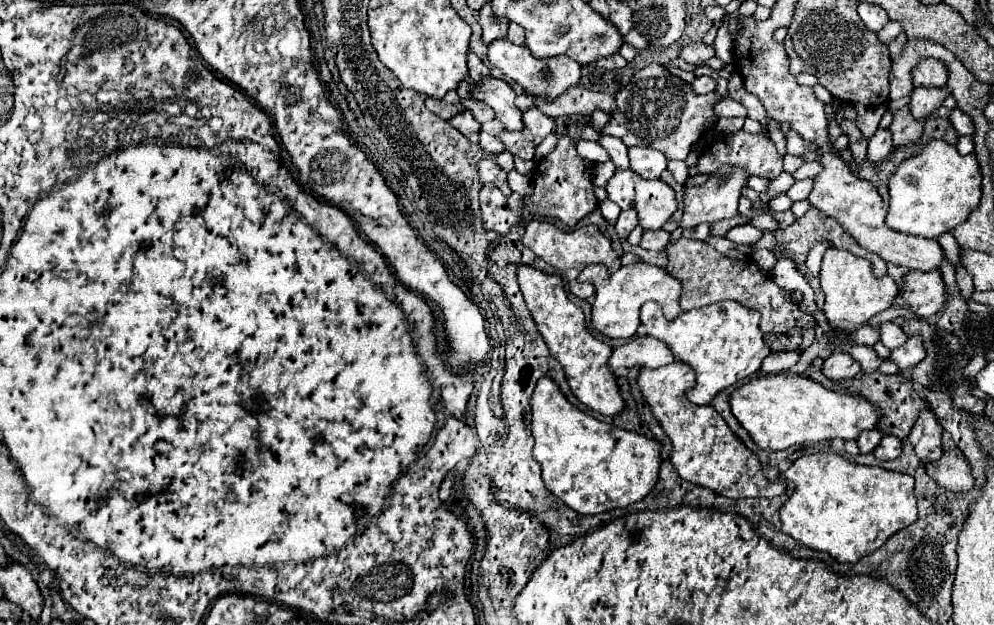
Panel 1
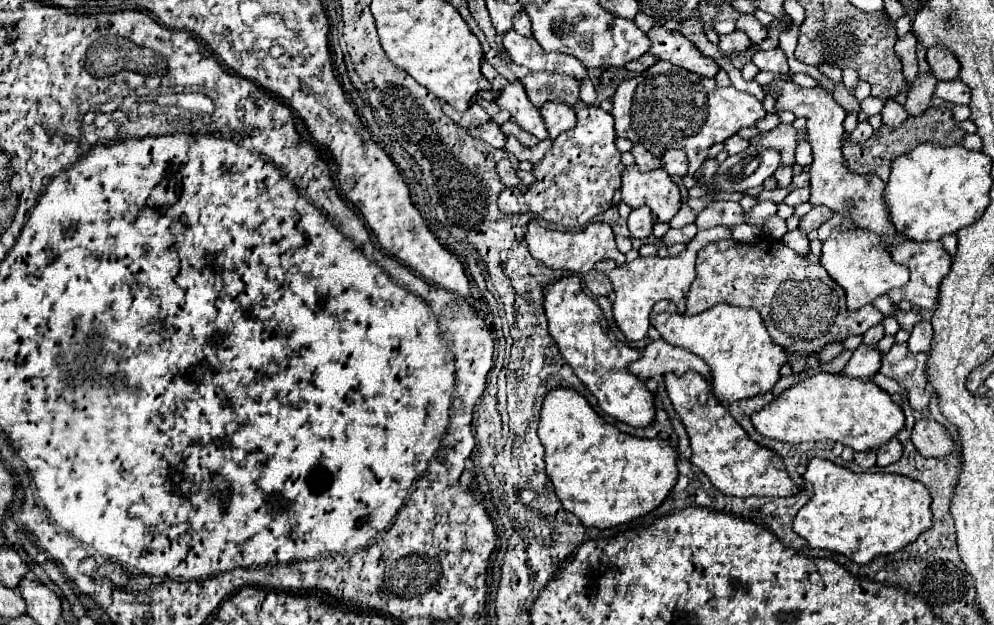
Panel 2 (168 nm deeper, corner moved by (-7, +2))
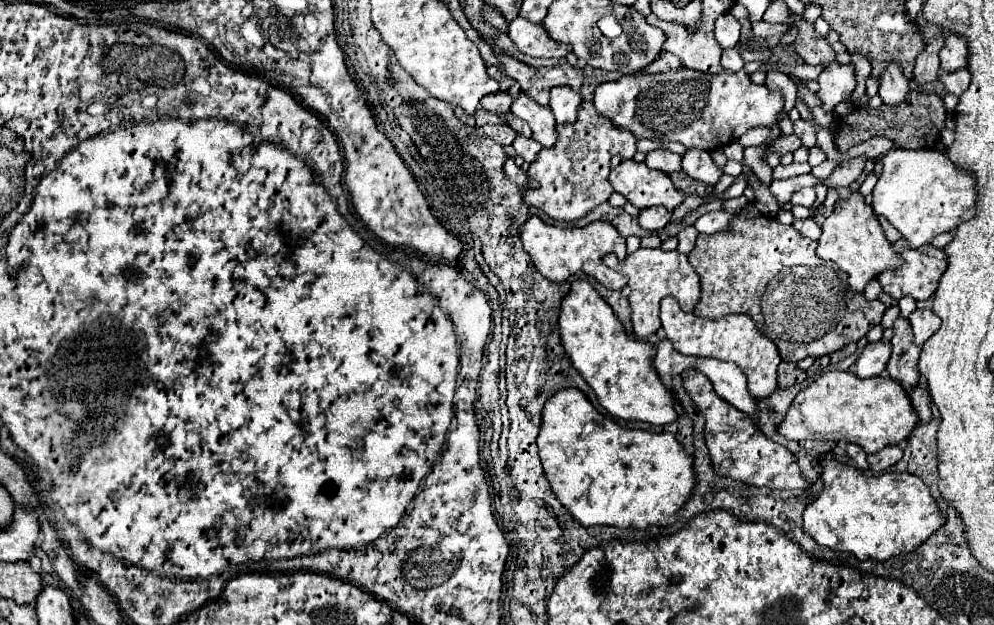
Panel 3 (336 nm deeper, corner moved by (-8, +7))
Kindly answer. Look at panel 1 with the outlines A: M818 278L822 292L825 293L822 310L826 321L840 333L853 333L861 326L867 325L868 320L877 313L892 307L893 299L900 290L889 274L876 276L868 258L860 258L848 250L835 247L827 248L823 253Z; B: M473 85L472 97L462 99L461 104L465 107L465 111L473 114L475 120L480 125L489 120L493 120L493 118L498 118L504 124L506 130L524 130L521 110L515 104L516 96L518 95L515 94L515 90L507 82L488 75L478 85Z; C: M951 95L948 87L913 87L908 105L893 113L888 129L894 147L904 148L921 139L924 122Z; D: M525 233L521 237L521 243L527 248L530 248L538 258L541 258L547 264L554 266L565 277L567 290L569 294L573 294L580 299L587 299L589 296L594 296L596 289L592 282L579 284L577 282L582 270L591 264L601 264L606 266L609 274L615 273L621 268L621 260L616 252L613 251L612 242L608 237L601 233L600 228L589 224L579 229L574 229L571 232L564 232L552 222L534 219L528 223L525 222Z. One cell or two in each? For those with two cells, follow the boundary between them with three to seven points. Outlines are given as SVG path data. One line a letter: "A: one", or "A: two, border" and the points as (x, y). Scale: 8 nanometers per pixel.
A: one
B: two, border (472, 97), (484, 101), (493, 110), (496, 117)
C: two, border (908, 104), (909, 112), (914, 117), (925, 119)
D: one

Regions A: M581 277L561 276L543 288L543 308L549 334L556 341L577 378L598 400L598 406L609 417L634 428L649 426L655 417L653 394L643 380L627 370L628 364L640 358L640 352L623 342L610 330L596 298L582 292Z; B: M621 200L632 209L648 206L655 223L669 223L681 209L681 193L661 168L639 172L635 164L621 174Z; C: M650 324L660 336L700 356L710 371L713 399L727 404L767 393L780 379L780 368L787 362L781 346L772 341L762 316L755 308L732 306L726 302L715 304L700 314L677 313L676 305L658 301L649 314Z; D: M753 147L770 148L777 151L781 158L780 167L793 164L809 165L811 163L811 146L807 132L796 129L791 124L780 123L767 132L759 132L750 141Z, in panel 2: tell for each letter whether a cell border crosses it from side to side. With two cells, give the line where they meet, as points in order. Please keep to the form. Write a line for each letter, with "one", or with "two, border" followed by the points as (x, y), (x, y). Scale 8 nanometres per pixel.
A: one
B: one
C: one
D: two, border (806, 139), (800, 138), (796, 142), (794, 151), (795, 163)

